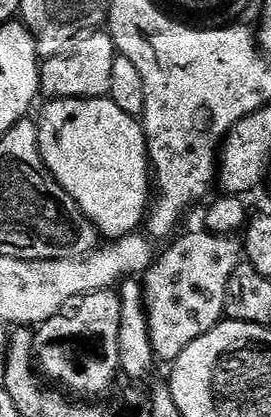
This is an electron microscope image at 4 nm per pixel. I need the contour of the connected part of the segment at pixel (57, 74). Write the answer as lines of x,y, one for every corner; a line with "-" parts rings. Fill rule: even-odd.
98,28
75,39
63,52
44,59
41,67
40,93
46,99
103,98
111,88
111,68
118,57
117,45
104,29
-
46,94
46,95
45,95

